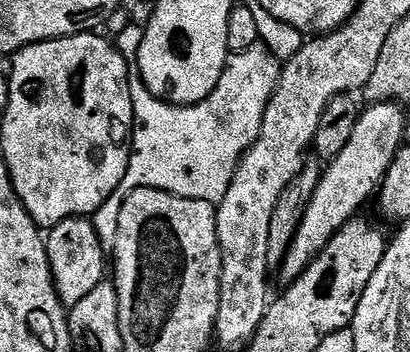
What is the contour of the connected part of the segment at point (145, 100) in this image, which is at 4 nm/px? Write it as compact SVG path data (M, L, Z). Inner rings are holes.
M139 23L125 27L118 36L115 36L116 46L129 64L128 89L131 90L133 107L133 135L129 165L123 182L114 190L111 198L107 198L107 202L103 202L103 206L99 206L99 210L91 217L101 244L107 250L112 250L115 246L115 238L119 230L119 210L130 192L134 192L137 188L158 188L188 200L202 200L211 202L215 206L220 204L235 178L235 172L241 164L241 159L245 157L245 152L259 138L265 111L281 77L282 65L269 53L269 49L264 44L258 42L255 46L251 46L251 50L234 52L230 55L229 62L219 78L219 86L215 86L213 93L203 102L188 106L169 104L165 100L155 98L155 94L147 90L142 72L137 65L138 50L142 45L144 33L145 29Z

